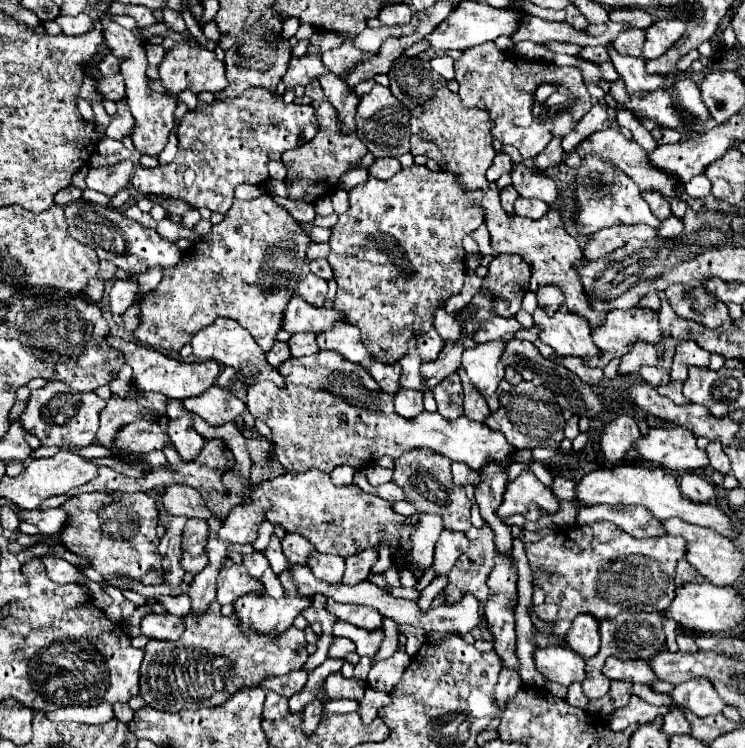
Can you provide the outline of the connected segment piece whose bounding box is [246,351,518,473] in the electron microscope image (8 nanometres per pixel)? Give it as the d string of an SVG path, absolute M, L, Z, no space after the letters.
M318 351L316 355L300 357L300 359L288 359L278 367L280 375L284 377L286 385L282 389L270 387L266 383L250 385L248 389L248 411L262 419L270 431L274 441L274 451L280 463L288 467L288 471L308 471L308 469L320 469L324 473L330 473L336 465L352 465L354 469L362 469L372 465L376 459L388 455L392 459L398 459L404 451L416 449L416 447L430 447L434 451L440 451L442 455L448 455L452 461L462 461L474 471L480 471L486 463L496 463L502 471L512 463L514 449L510 443L506 443L504 435L500 431L490 429L484 423L470 421L468 417L458 417L454 421L444 419L440 413L420 413L416 419L404 419L396 415L392 395L386 395L376 387L376 381L364 371L362 365L348 363L346 359L340 359L334 351Z

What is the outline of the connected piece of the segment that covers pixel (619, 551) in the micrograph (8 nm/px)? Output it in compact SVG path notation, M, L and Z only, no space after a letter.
M608 521L558 531L536 543L526 543L534 583L546 591L548 603L558 605L560 617L574 619L580 613L592 613L598 621L624 611L668 609L674 599L676 563L684 559L686 551L684 537L636 539Z

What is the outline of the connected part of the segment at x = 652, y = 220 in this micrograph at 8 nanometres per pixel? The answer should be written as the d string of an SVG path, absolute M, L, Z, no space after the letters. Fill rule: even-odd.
M578 147L578 155L582 157L582 165L574 169L576 213L572 219L580 235L592 235L598 229L620 223L646 223L654 229L660 227L660 221L650 211L650 205L642 199L640 189L636 187L636 183L632 183L632 179L628 179L618 167L610 165L608 161L598 161L598 157L586 153L582 147Z

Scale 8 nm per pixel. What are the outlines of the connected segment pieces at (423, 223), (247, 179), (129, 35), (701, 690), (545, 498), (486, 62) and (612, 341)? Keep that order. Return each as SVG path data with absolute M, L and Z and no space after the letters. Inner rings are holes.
M414 165L410 169L402 169L388 181L368 175L368 181L352 187L348 195L350 209L338 217L330 237L328 263L338 283L334 309L344 311L344 315L348 315L348 323L360 329L364 347L368 347L378 361L400 361L414 331L428 331L440 303L462 287L466 275L462 237L470 235L484 223L484 209L480 205L482 191L464 191L458 175L452 171L432 173L428 167Z
M252 87L246 89L240 97L234 99L216 99L214 103L206 105L198 101L196 109L186 113L182 117L182 125L178 129L178 153L172 163L168 165L158 165L152 169L146 169L138 165L132 175L132 187L140 195L156 193L156 195L168 195L174 199L184 199L190 207L206 207L210 211L226 213L232 205L232 195L236 185L242 183L252 183L260 185L268 181L268 161L280 161L280 155L286 149L296 149L300 143L306 143L316 135L316 117L312 105L302 105L302 103L290 103L286 105L282 97L276 95L272 89L262 89L262 87Z
M110 13L104 15L104 37L105 44L110 47L114 57L122 59L120 73L126 83L126 99L132 117L136 119L136 129L132 135L132 141L136 149L144 155L158 155L164 145L168 143L168 133L174 127L174 109L178 105L174 95L158 93L150 87L146 79L146 55L144 55L144 43L142 43L131 30L125 29L117 23L110 21Z
M696 677L696 679L676 685L670 691L670 697L678 707L692 711L696 717L708 717L708 715L722 713L722 709L726 707L722 697L718 697L718 693L714 691L712 683L704 677Z
M524 471L520 473L514 481L510 481L506 485L506 493L504 493L504 503L498 507L500 517L510 517L520 513L522 517L526 517L528 521L538 521L542 515L554 515L558 511L558 499L552 495L552 489L544 487L532 471Z
M484 43L480 47L470 47L468 51L464 51L462 57L454 61L454 71L454 79L460 83L458 95L464 99L464 107L484 107L488 113L492 113L492 137L502 143L514 145L520 151L522 159L536 157L554 137L568 135L576 127L576 123L590 111L590 93L582 81L580 69L576 67L558 67L548 61L524 61L512 53L498 51L494 43ZM542 83L562 85L562 95L554 93L540 105L534 99L534 91Z
M642 307L610 311L604 325L594 331L594 337L602 355L596 359L586 359L590 367L606 367L614 357L626 355L636 341L658 345L664 339L658 327L658 313Z

